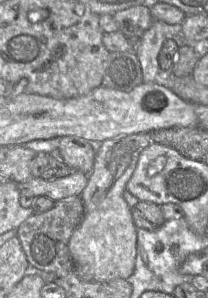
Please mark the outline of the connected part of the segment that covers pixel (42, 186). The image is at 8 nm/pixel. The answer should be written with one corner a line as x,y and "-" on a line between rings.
74,171
70,175
59,177
54,181
32,177
27,182
19,185
19,188
32,192
35,197
45,196
56,202
69,197
81,196
87,184
88,174

